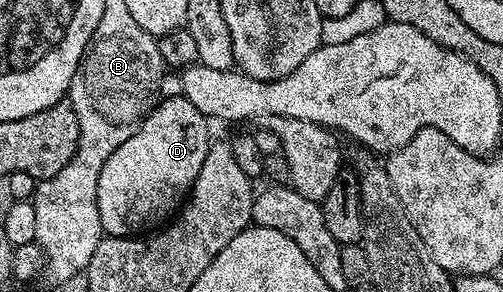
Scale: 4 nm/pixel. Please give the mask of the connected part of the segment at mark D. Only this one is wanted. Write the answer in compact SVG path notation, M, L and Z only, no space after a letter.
M175 93L172 99L164 98L148 115L146 121L105 161L101 181L97 181L97 209L101 225L108 236L135 237L146 227L158 228L178 212L186 200L197 173L205 161L209 146L208 120Z

